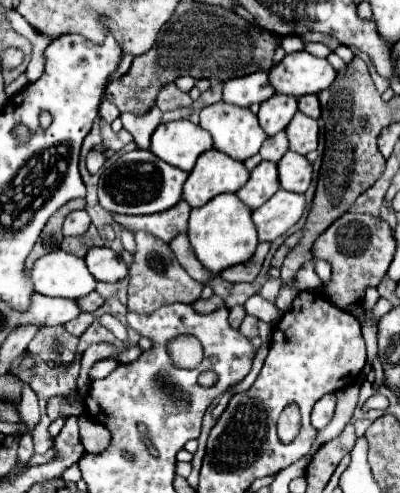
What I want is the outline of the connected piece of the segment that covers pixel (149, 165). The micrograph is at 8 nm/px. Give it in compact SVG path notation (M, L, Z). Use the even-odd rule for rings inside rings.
M135 149L131 153L123 153L113 167L103 169L97 187L99 203L111 213L127 213L127 215L159 213L173 207L181 199L181 187L187 177L189 177L187 171L167 165L151 151Z

